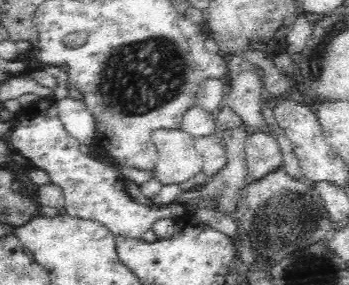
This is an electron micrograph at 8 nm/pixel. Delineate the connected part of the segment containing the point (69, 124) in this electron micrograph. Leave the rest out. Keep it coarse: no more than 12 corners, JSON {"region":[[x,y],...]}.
{"region":[[56,101],[58,119],[70,137],[86,147],[96,121],[84,101]]}

